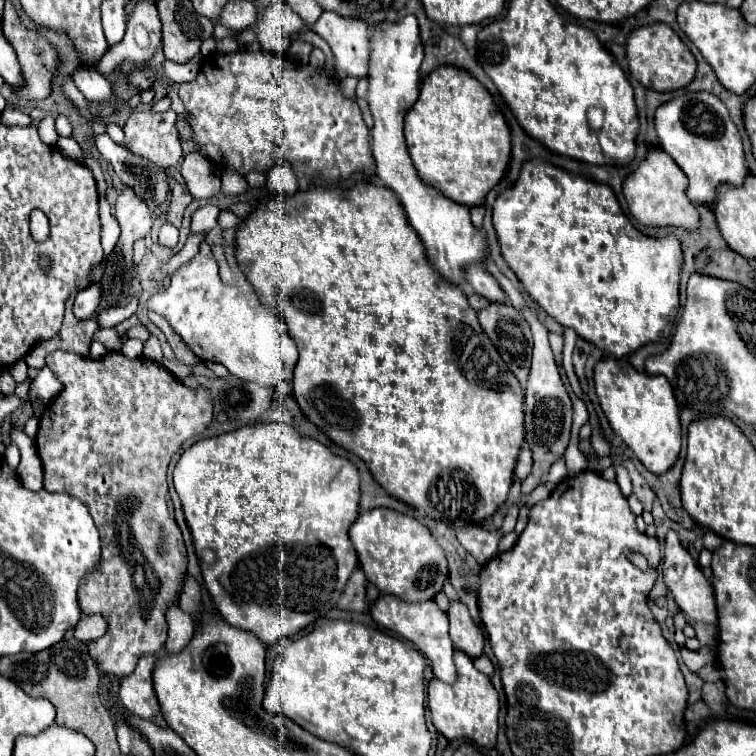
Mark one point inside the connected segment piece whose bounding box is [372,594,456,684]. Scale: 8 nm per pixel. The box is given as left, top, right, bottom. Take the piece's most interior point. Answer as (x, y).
(422, 623)

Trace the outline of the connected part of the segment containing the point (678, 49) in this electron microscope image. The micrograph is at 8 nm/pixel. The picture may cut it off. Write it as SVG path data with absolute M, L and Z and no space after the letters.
M652 24L646 28L634 30L626 42L626 58L628 58L630 74L640 84L656 92L686 88L696 74L696 58L668 24Z

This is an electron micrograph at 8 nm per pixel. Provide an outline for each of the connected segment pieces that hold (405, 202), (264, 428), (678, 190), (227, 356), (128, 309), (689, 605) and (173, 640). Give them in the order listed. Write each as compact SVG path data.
M408 14L408 16L404 16L404 18L396 20L396 22L384 20L380 24L374 24L372 34L368 38L370 38L370 58L368 58L368 74L366 74L366 78L368 78L366 102L368 102L368 108L370 108L372 118L374 118L372 154L374 154L374 160L376 160L376 174L386 184L386 188L390 188L398 196L398 200L400 200L410 224L414 226L414 230L418 232L420 240L424 242L428 258L432 260L436 270L444 278L448 278L450 282L460 284L460 282L464 282L464 264L482 262L482 258L486 258L486 254L488 254L488 242L486 242L482 230L476 230L472 226L470 212L468 212L466 206L454 202L452 198L448 198L446 194L442 194L440 190L436 190L432 184L424 182L418 176L418 172L416 172L416 168L412 164L412 158L408 154L408 148L406 148L406 140L404 140L404 132L402 132L404 116L406 116L406 110L410 110L410 106L414 104L414 100L420 94L420 64L422 64L422 58L424 58L418 20L412 14Z
M284 422L252 424L252 426L242 426L234 432L226 432L220 436L200 440L194 446L190 446L182 454L182 458L174 470L174 488L176 488L176 494L182 502L184 516L186 516L186 522L190 526L190 532L192 532L192 542L196 548L196 556L200 562L204 584L212 596L216 610L230 626L252 632L252 634L256 634L258 640L262 640L266 646L270 646L278 638L298 634L302 628L318 622L320 618L324 618L324 614L330 608L336 606L336 602L342 594L342 588L346 586L350 574L358 566L356 550L354 550L350 536L348 536L348 528L358 518L358 504L360 504L360 474L352 462L336 456L330 448L326 448L318 440L314 440L310 436L302 436L290 424L284 424Z
M652 148L638 166L638 170L626 178L624 196L632 216L644 226L658 226L658 228L674 226L684 230L696 230L700 228L700 216L696 206L688 200L686 188L688 188L688 178L678 168L678 164L672 162L672 158L664 150Z
M202 242L200 252L172 274L170 286L148 300L148 308L166 316L188 348L202 360L224 364L240 380L254 382L254 360L248 350L248 324L254 310L234 284L224 284L212 246Z
M138 296L130 298L130 302L126 306L122 306L122 308L106 308L106 310L102 310L98 314L98 324L102 328L112 328L114 324L118 324L118 322L126 320L128 316L132 316L136 312L136 308L138 308Z
M670 530L666 534L666 548L664 548L664 584L668 588L668 592L672 594L674 602L680 606L680 610L694 618L694 620L702 620L702 622L710 622L716 624L718 622L718 612L716 612L716 598L714 598L714 588L712 584L706 580L706 576L702 574L700 566L696 564L696 560L688 554L688 550L682 546L678 534L674 530Z
M180 608L168 610L168 640L164 644L166 654L178 654L194 636L194 622L192 618L182 612Z

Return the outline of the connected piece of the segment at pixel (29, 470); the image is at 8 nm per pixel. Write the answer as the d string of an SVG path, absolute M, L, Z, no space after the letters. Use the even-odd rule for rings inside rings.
M12 430L12 442L20 448L22 460L18 464L18 478L20 482L28 488L28 490L42 490L42 462L40 456L36 452L36 444L32 438L28 438L24 432L20 430Z

